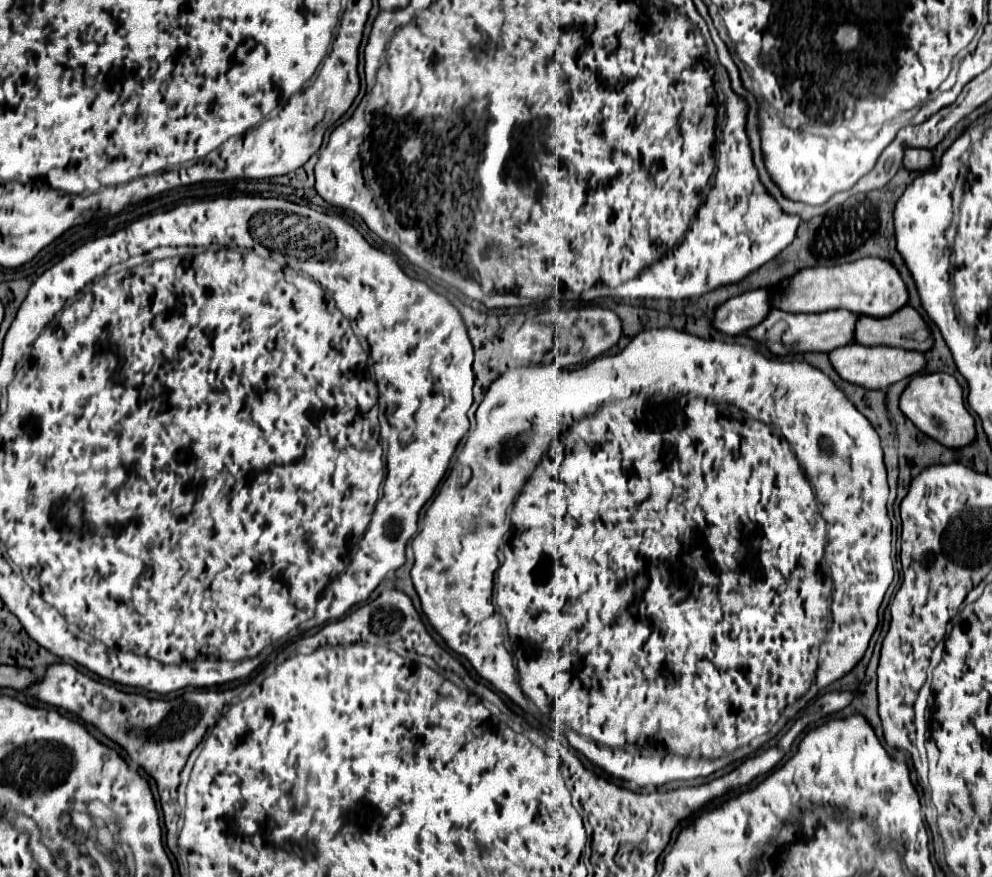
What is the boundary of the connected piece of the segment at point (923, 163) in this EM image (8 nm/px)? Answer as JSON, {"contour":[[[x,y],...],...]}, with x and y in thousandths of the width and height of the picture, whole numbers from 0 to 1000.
{"contour":[[[915,169],[915,173],[911,173],[909,189],[913,194],[933,194],[938,187],[940,187],[940,173],[938,171]]]}

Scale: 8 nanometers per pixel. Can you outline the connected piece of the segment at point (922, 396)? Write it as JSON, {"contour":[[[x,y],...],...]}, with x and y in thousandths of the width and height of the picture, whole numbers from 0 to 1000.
{"contour":[[[929,424],[917,433],[907,452],[907,468],[938,499],[946,502],[956,511],[968,511],[982,502],[984,488],[982,477],[972,463],[972,447],[962,429],[954,424]]]}

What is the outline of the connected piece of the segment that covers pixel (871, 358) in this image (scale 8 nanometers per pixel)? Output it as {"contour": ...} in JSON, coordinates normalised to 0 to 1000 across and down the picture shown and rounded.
{"contour":[[[853,392],[853,395],[841,397],[839,401],[835,401],[835,408],[839,420],[845,424],[849,433],[871,442],[881,442],[881,445],[891,445],[897,438],[927,424],[933,415],[927,401],[915,401],[915,399],[897,397],[897,395],[867,395],[867,392]]]}

